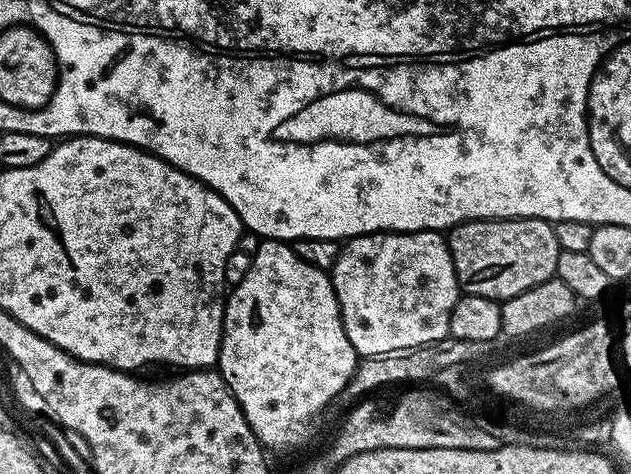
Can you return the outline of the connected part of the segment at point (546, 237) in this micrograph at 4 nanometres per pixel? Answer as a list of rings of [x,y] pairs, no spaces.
[[[502,217],[495,221],[464,221],[462,225],[454,225],[448,230],[447,240],[451,259],[455,263],[457,287],[462,294],[479,295],[500,303],[556,278],[561,248],[555,239],[552,224],[543,219]]]

